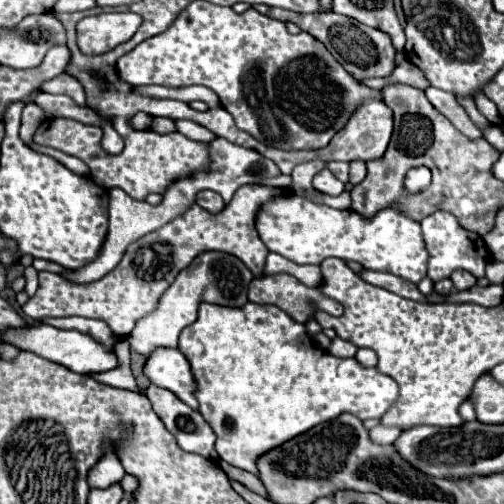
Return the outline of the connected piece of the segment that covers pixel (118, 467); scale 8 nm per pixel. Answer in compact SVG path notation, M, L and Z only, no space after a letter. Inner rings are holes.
M104 453L104 457L90 469L88 473L88 485L90 487L98 487L98 489L106 489L114 483L120 483L124 477L124 467L122 463L116 459L114 453Z

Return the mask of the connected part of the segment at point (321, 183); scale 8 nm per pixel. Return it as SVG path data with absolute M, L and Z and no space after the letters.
M323 169L320 173L317 173L312 184L317 191L328 195L340 195L345 189L345 185L328 169Z

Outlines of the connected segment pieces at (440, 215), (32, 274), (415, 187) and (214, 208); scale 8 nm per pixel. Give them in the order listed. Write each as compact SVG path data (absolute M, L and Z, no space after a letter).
M446 211L432 213L430 217L426 217L422 221L422 233L424 233L426 249L428 249L428 255L430 255L428 257L428 277L432 281L440 281L440 279L450 277L450 273L454 269L466 269L474 277L484 277L488 253L484 253L484 255L478 253L478 245L482 245L482 237L472 235L470 231L462 229L454 215L446 213Z
M26 267L24 269L24 277L26 277L26 287L24 291L28 293L28 297L32 297L38 289L38 271L34 267Z
M414 167L408 171L404 183L410 193L420 193L430 185L430 171L426 167Z
M208 189L198 193L196 203L198 203L202 209L210 211L210 213L218 213L218 211L224 209L224 201L222 201L222 197L220 197L216 191L208 191Z

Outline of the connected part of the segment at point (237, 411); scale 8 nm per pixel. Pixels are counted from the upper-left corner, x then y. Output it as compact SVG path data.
M200 303L198 319L182 329L178 349L192 367L192 375L198 383L198 411L214 429L220 459L254 475L258 473L256 459L262 457L262 453L280 447L296 435L302 435L314 425L330 421L340 413L352 413L362 421L372 417L380 419L398 397L398 385L392 377L382 375L376 367L364 369L356 359L336 359L322 351L300 323L274 305L246 303L238 309Z

